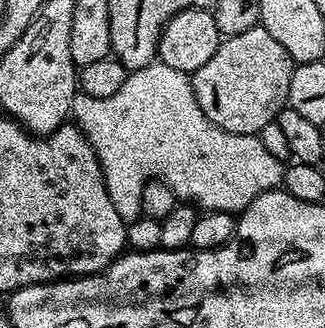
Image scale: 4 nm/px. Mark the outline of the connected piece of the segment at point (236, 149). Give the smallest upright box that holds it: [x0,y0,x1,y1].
[71,60,285,224]

